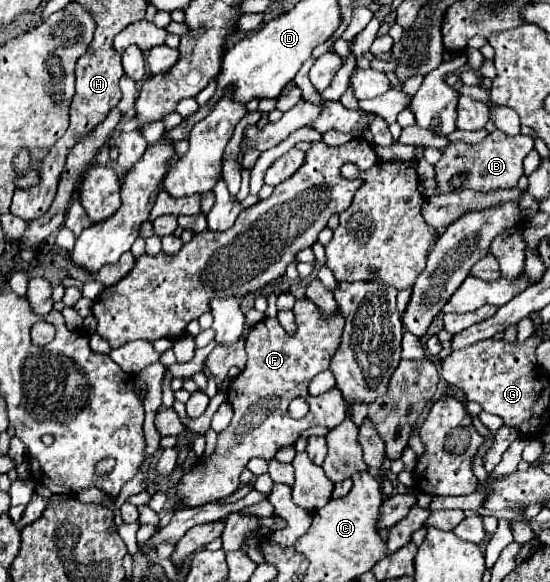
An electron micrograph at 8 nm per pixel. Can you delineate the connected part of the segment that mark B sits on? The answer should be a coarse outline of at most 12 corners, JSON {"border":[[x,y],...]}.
{"border":[[491,132],[479,144],[451,142],[435,164],[441,192],[517,186],[533,136]]}

